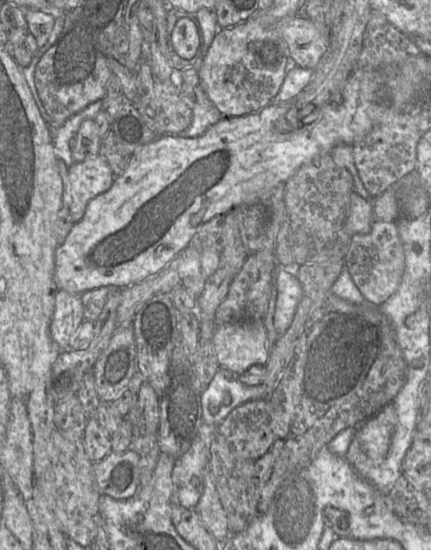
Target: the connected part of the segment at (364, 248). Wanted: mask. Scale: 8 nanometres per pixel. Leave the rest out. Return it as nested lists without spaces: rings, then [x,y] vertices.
[[[376,219],[370,232],[352,235],[344,265],[367,302],[378,306],[385,303],[398,289],[405,269],[405,251],[398,224]]]

